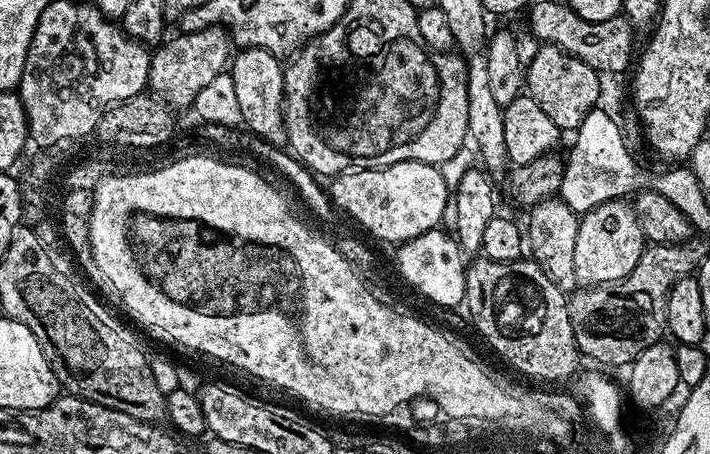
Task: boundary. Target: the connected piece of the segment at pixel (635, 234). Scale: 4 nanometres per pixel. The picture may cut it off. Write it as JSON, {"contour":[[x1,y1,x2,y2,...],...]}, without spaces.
{"contour":[[623,199,607,201,579,217,578,236,575,239,574,274,584,286,616,284,624,280,638,266,644,253,646,239,638,221,636,210]]}

